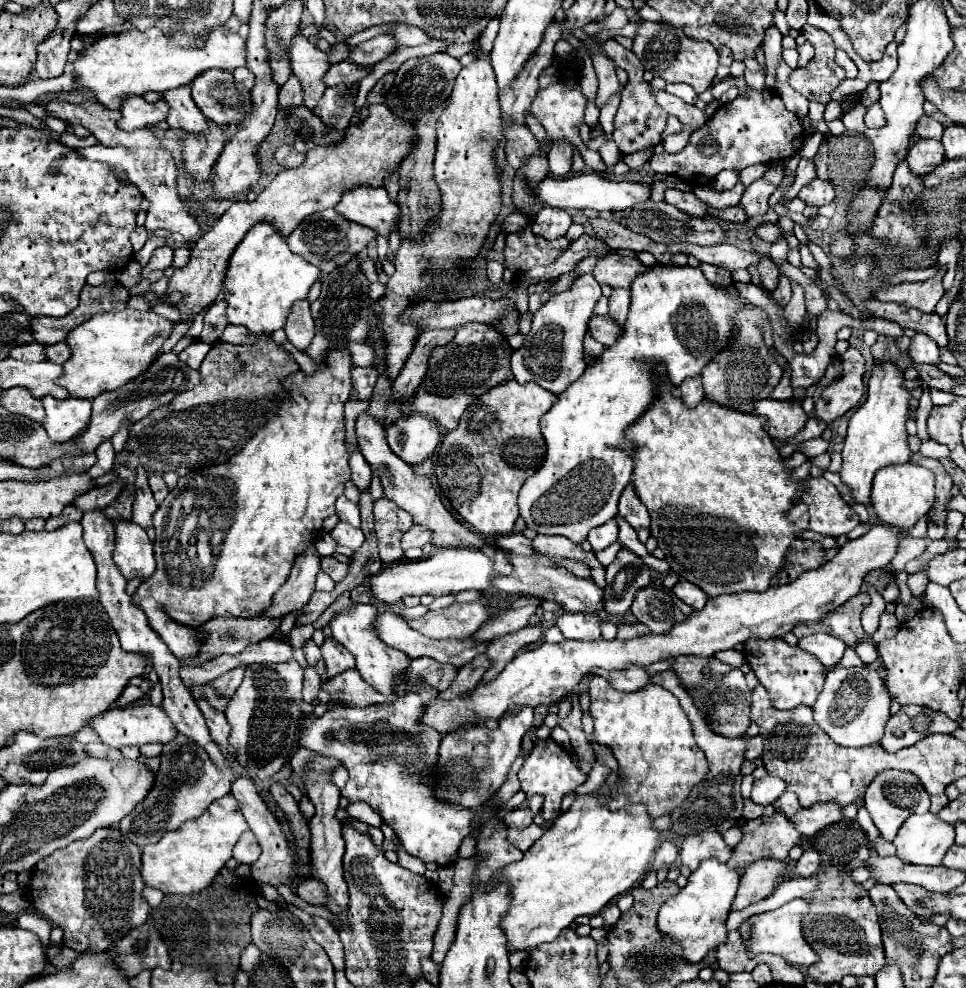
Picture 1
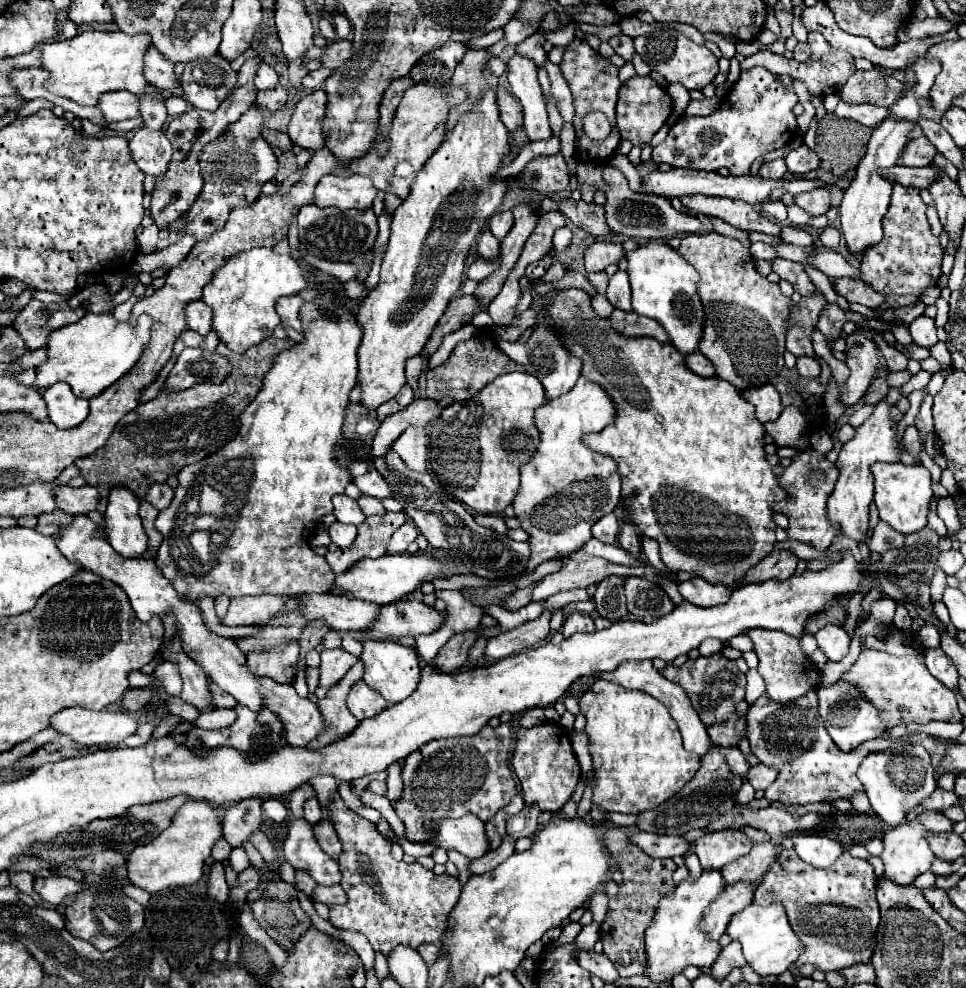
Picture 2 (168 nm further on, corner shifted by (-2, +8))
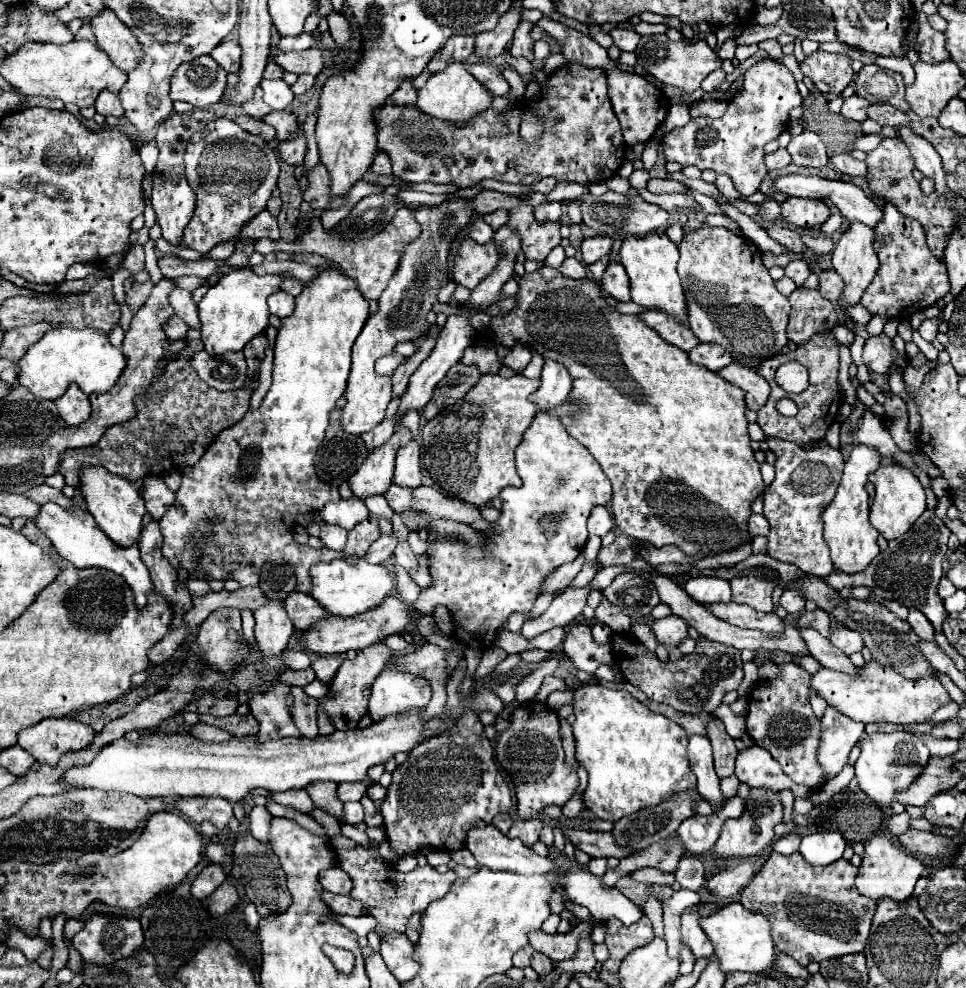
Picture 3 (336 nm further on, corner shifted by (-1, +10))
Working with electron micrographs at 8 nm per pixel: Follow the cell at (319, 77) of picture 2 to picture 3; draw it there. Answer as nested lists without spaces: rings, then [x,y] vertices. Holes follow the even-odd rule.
[[[301,74],[301,76],[299,76],[299,80],[291,86],[291,90],[293,90],[293,94],[295,94],[295,96],[301,96],[301,94],[305,94],[307,90],[311,90],[311,88],[313,88],[313,84],[315,84],[315,76]]]

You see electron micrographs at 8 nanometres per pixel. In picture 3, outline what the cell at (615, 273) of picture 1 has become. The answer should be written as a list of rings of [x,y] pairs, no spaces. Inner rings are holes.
[[[593,236],[581,242],[581,254],[583,254],[583,262],[589,266],[593,262],[597,262],[599,258],[607,256],[611,252],[613,240],[609,236]]]

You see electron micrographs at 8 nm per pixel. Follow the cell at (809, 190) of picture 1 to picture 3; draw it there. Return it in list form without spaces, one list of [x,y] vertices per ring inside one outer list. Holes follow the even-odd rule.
[[[787,198],[781,204],[781,220],[795,228],[819,226],[829,218],[829,208],[823,200],[813,198]]]

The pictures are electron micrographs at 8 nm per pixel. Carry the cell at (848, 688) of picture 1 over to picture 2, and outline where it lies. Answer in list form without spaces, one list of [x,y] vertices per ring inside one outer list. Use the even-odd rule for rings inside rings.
[[[838,680],[830,686],[818,688],[816,694],[820,698],[820,704],[818,704],[820,716],[826,724],[828,734],[832,736],[832,740],[840,750],[844,752],[854,750],[858,744],[884,734],[886,724],[882,722],[882,716],[878,714],[878,710],[874,710],[874,706],[870,706],[870,702],[866,702],[866,698],[862,698],[862,692],[858,690],[858,686],[850,686],[848,682]]]

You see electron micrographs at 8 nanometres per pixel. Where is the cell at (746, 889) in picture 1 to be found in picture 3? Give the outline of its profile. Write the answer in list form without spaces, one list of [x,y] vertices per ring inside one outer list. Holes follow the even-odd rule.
[[[701,904],[687,908],[681,916],[681,942],[693,952],[695,958],[711,958],[713,956],[713,946],[705,932],[699,926],[699,920],[711,912],[715,912],[719,906],[717,904]]]

